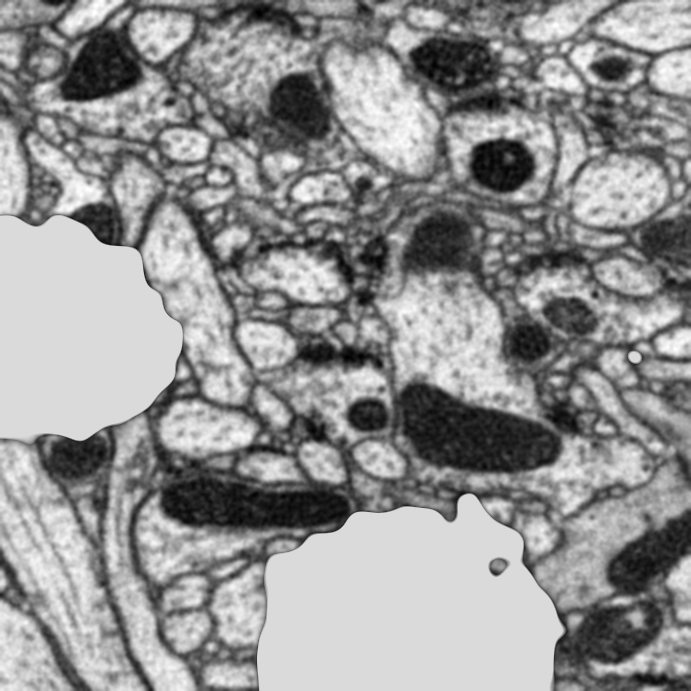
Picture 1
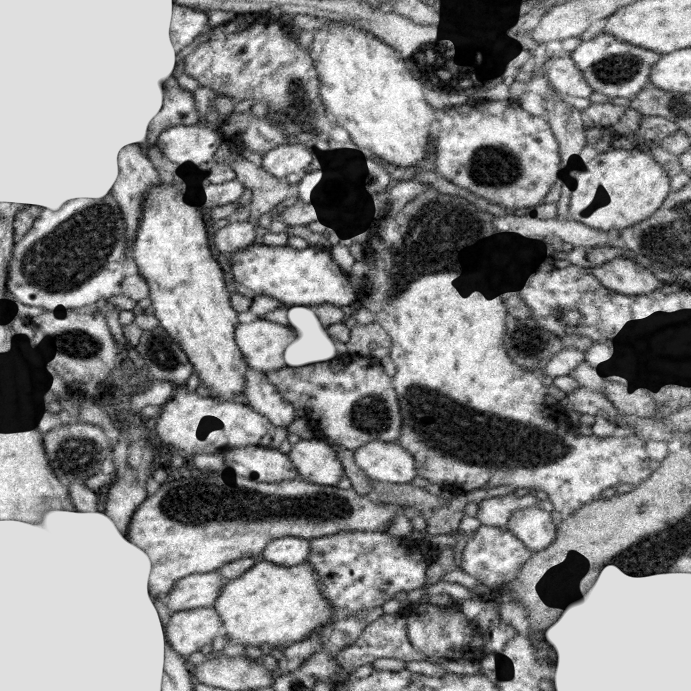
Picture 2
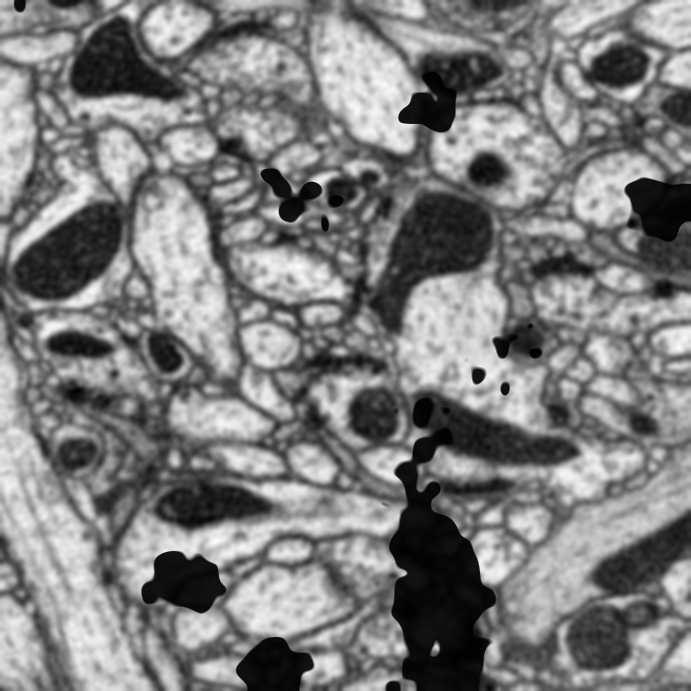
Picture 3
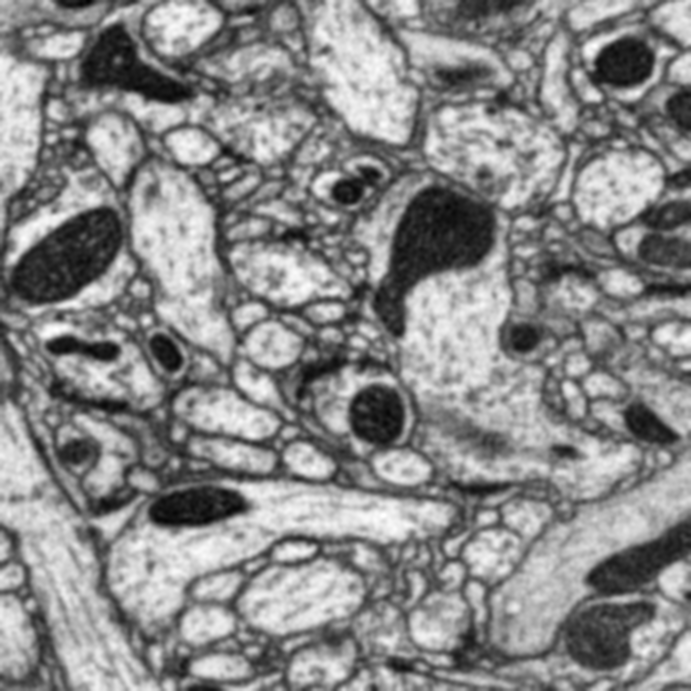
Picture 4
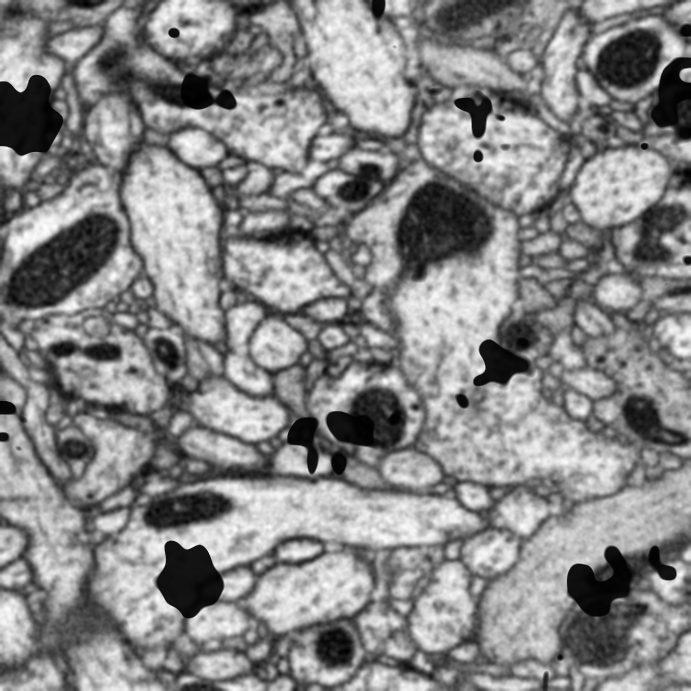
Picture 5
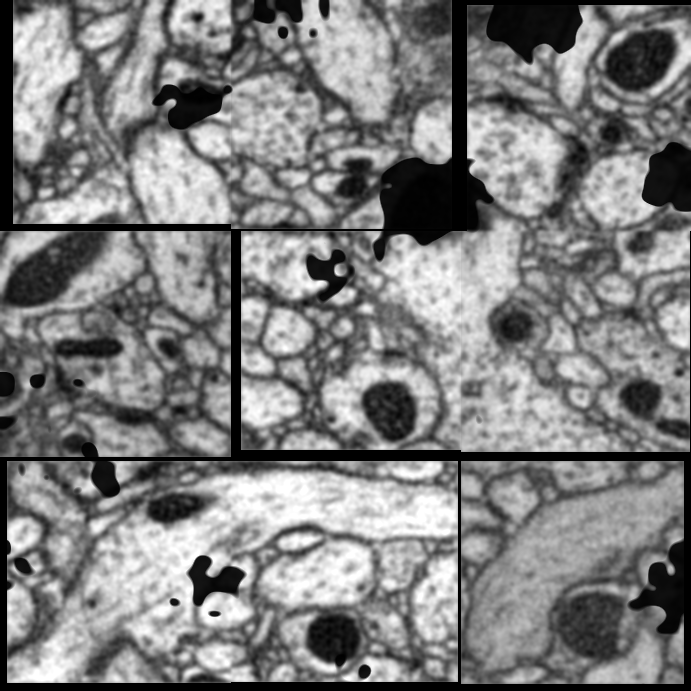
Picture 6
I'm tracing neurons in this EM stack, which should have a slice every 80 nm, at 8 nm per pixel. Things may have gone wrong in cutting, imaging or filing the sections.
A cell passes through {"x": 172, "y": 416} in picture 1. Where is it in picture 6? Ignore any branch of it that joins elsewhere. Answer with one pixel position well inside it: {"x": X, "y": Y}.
{"x": 263, "y": 404}

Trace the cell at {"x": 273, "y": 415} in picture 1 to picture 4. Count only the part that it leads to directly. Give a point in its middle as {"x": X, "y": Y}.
{"x": 256, "y": 385}

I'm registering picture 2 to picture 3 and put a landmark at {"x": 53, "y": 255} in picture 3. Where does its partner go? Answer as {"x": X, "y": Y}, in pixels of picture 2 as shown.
{"x": 53, "y": 255}

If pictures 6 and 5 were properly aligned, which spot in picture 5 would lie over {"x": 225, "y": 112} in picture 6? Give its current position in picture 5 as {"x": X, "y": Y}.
{"x": 213, "y": 119}

